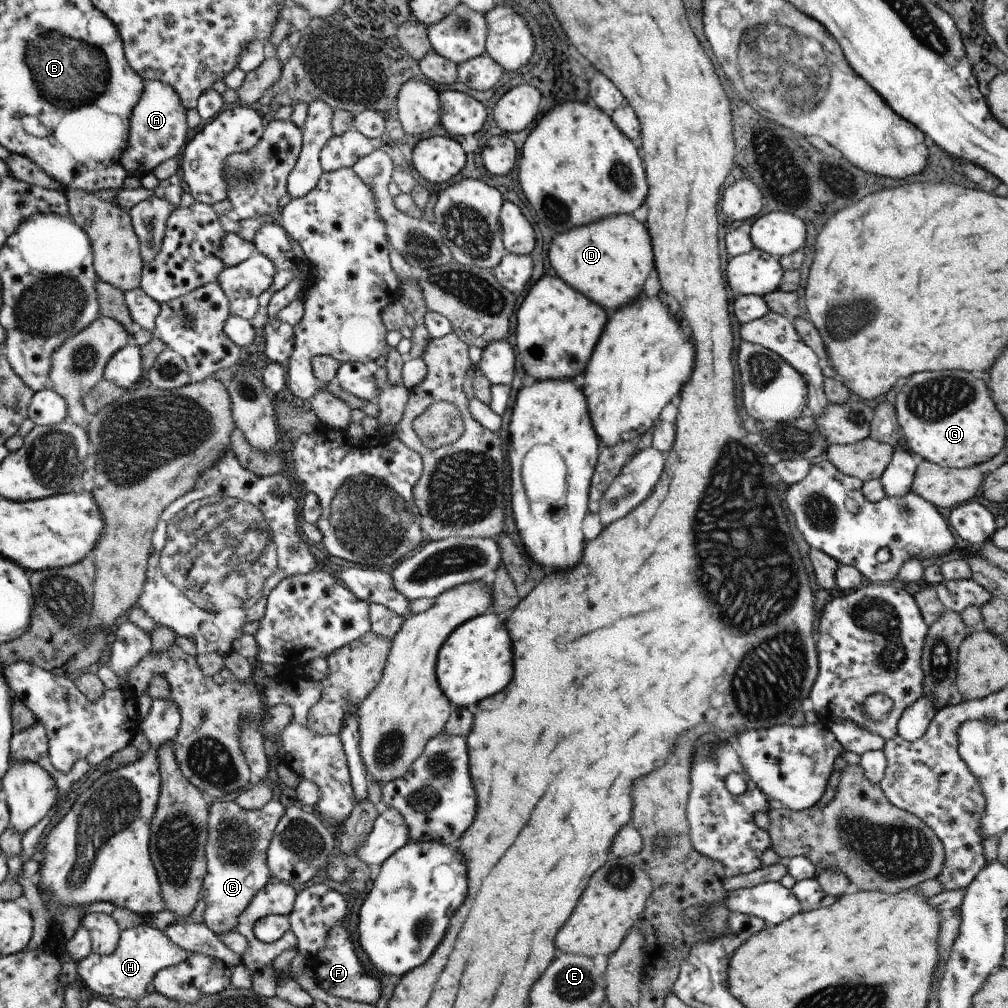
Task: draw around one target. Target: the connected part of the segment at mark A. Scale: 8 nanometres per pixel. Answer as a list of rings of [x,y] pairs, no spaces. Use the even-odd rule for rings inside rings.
[[[157,79],[144,81],[144,84],[142,98],[131,116],[128,145],[120,158],[128,175],[140,180],[146,174],[153,173],[162,162],[179,156],[188,136],[187,111],[176,90]]]

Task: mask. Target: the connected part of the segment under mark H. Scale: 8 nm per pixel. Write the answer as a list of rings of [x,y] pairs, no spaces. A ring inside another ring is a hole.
[[[146,923],[127,929],[122,932],[115,952],[109,955],[100,955],[91,952],[82,961],[76,963],[77,977],[81,984],[86,985],[100,997],[113,996],[114,998],[138,1001],[146,995],[148,984],[158,973],[167,967],[178,965],[190,954],[179,948],[165,932],[158,932]]]

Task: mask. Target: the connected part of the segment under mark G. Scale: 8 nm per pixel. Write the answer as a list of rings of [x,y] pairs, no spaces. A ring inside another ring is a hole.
[[[920,372],[916,376],[910,376],[908,382],[904,384],[904,388],[898,392],[896,395],[896,401],[894,404],[894,410],[896,411],[896,416],[898,422],[900,423],[901,432],[904,433],[904,438],[906,438],[906,444],[910,448],[910,452],[922,456],[924,460],[933,462],[934,464],[946,467],[946,468],[966,468],[974,467],[975,465],[988,463],[992,459],[996,458],[996,455],[1005,447],[1006,442],[1006,420],[1004,416],[1000,414],[999,408],[996,408],[994,400],[992,400],[992,394],[990,390],[986,388],[984,384],[986,380],[978,380],[976,376],[968,374],[968,372]]]

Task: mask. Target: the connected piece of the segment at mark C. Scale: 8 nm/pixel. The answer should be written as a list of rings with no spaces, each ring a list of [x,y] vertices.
[[[216,800],[208,808],[205,845],[207,874],[203,881],[206,908],[202,914],[202,923],[219,938],[235,931],[239,917],[246,911],[248,904],[272,882],[267,853],[275,837],[275,829],[283,817],[284,806],[278,800],[251,810],[233,801]]]

